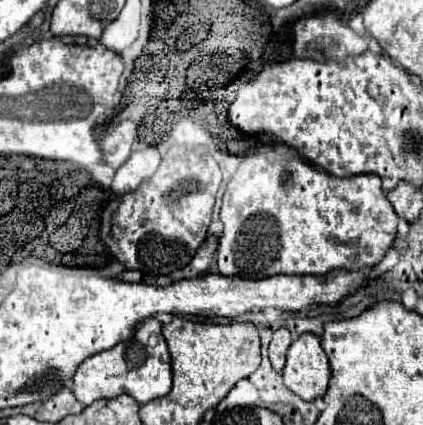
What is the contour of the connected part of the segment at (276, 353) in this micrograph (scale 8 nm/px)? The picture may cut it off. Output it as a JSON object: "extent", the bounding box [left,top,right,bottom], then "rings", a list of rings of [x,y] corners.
{"extent":[269,327,291,373],"rings":[[[285,327],[277,329],[273,333],[271,343],[269,343],[269,359],[271,359],[273,369],[279,371],[279,373],[283,369],[283,365],[285,365],[285,351],[287,351],[289,345],[291,345],[291,333],[289,333],[289,329],[285,329]]]}

